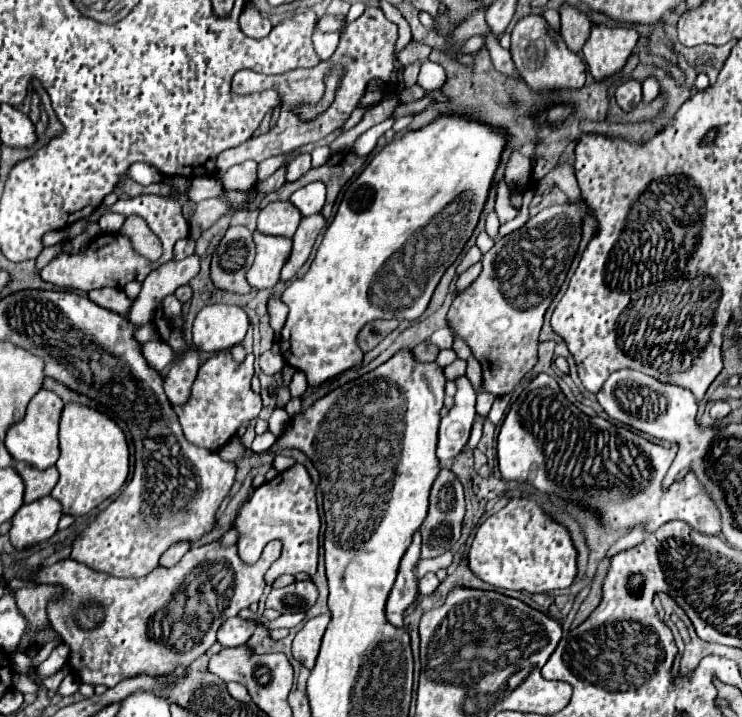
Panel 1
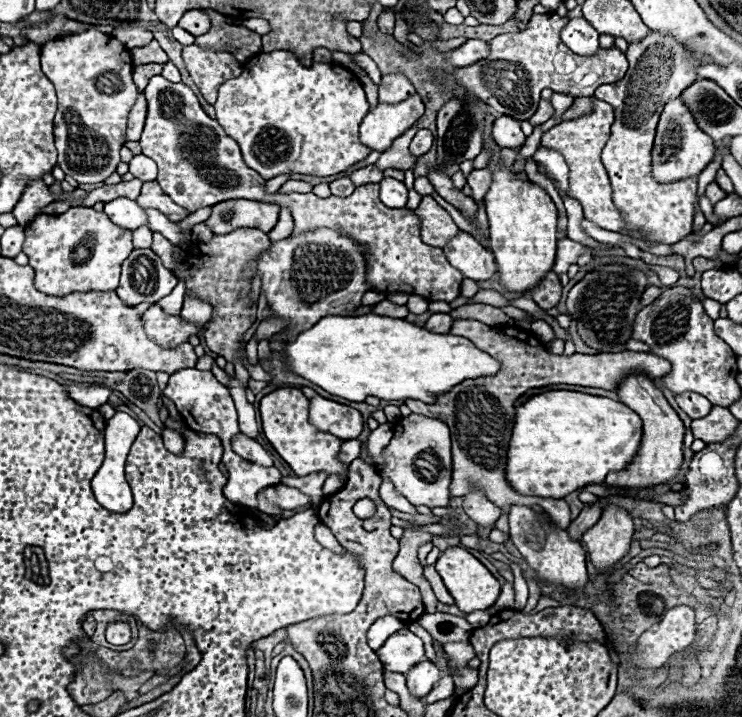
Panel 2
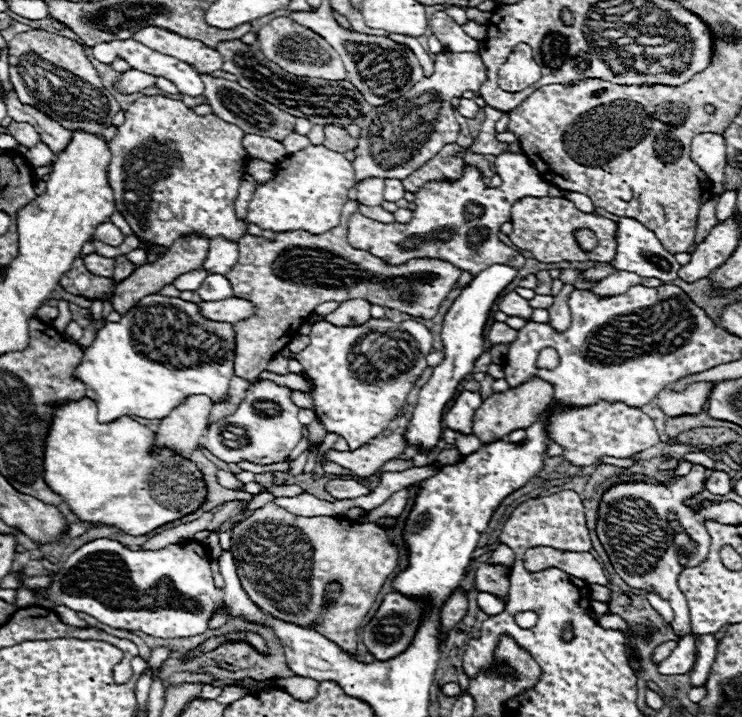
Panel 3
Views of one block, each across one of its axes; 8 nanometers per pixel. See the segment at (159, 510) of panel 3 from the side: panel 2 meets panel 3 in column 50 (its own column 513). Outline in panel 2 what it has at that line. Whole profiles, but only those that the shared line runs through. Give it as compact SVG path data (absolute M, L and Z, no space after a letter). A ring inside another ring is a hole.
M552 390L530 398L516 408L510 450L506 454L506 480L520 494L564 498L590 482L604 482L612 470L622 470L634 458L642 422L628 406L570 390Z

